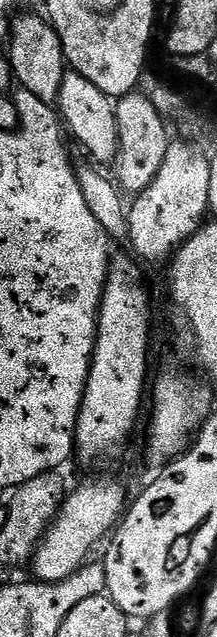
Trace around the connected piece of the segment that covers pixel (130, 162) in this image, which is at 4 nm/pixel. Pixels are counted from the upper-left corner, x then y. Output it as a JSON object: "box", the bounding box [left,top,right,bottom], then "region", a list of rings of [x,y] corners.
{"box":[114,92,170,196],"region":[[[139,92],[125,94],[115,103],[115,107],[120,151],[116,154],[114,163],[114,169],[116,169],[114,178],[125,195],[137,196],[152,183],[162,167],[162,162],[166,159],[166,150],[170,143],[166,128],[168,126],[166,119],[158,112],[154,104],[146,95]]]}

